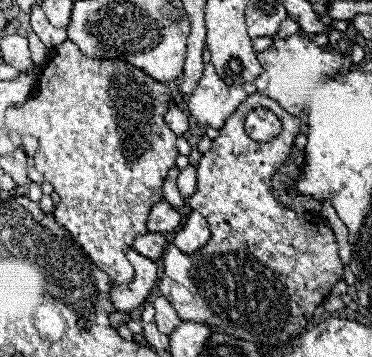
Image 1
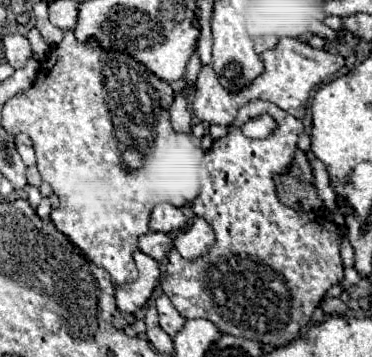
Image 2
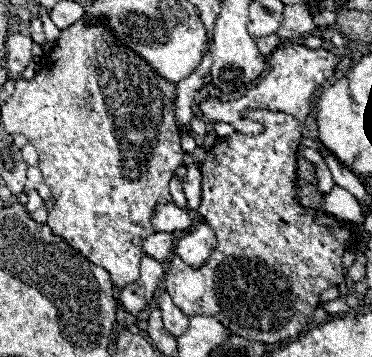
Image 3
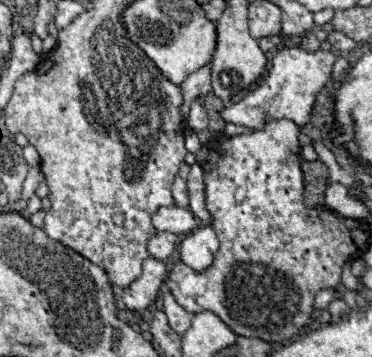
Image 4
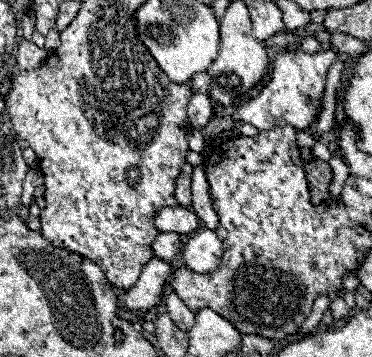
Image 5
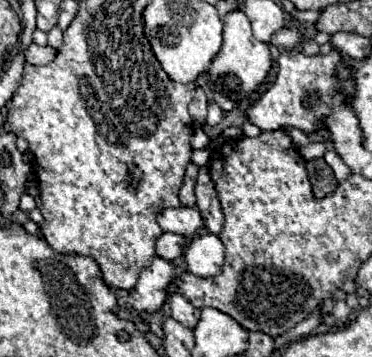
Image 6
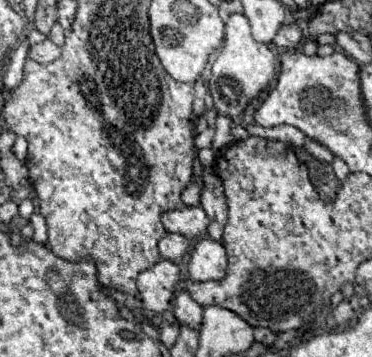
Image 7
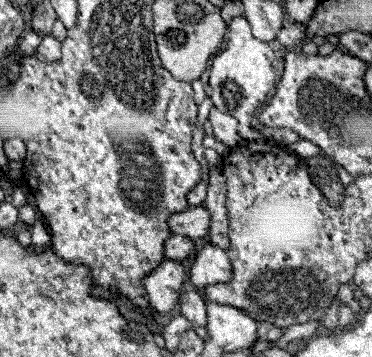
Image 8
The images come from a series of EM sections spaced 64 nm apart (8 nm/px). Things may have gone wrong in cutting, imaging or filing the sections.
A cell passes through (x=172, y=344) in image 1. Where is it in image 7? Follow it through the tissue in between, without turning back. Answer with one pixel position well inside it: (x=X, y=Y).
(x=221, y=333)

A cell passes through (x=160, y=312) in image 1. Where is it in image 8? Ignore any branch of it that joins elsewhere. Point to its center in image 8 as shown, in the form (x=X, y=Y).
(x=194, y=309)

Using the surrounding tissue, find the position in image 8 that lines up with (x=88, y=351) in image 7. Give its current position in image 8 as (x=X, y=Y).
(x=88, y=351)

